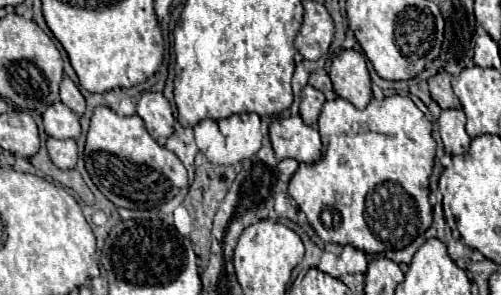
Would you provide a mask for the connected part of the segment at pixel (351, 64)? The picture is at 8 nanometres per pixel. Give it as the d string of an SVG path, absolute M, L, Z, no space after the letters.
M354 49L342 51L332 59L330 79L332 79L334 91L342 99L350 101L356 109L364 109L372 99L372 91L370 91L372 81L368 75L366 59L362 53Z

